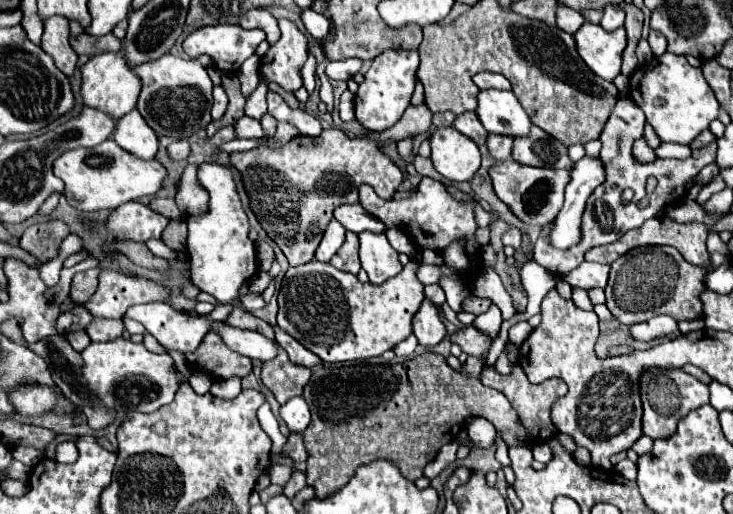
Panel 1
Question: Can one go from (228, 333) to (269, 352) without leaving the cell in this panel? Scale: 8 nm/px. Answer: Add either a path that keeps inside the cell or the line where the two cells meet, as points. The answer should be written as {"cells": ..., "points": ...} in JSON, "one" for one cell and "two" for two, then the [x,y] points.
{"cells":"one","points":[[249,345]]}

